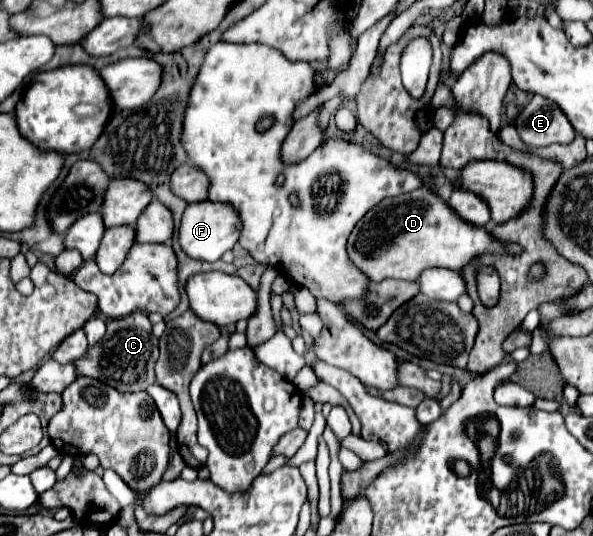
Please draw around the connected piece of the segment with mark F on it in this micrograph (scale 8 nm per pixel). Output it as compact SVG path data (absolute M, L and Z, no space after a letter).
M210 201L190 203L182 215L178 229L178 243L182 251L192 259L202 261L218 261L226 251L234 247L238 237L240 237L240 219L236 211L226 203L210 203Z

